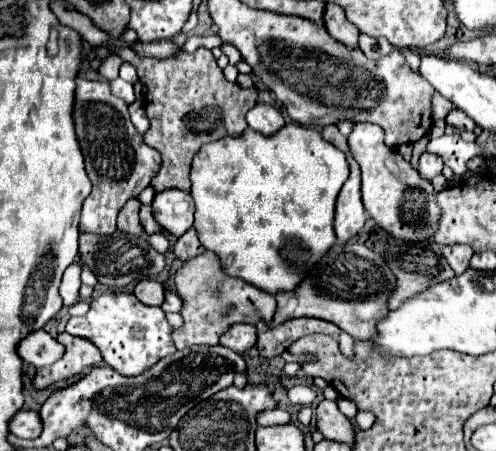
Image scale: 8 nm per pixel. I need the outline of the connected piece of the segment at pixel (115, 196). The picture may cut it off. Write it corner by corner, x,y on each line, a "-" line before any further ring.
76,79
76,103
74,123
76,135
86,161
86,171
92,181
92,193
84,201
80,231
108,235
116,231
116,215
124,203
150,185
152,177
160,169
160,153
148,147
142,135
130,121
128,105
112,95
108,81
86,81

